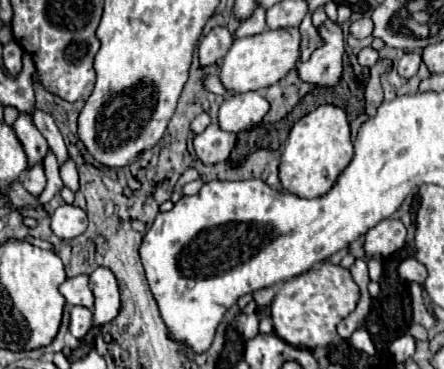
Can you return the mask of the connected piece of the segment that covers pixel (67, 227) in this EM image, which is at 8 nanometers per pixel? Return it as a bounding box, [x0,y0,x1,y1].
[51,204,87,240]

